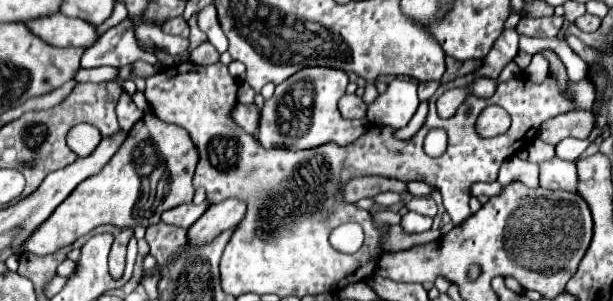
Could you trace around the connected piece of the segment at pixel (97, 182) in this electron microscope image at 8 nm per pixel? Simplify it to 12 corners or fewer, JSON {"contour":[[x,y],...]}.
{"contour":[[144,114],[26,240],[52,254],[100,224],[192,202],[198,150]]}

